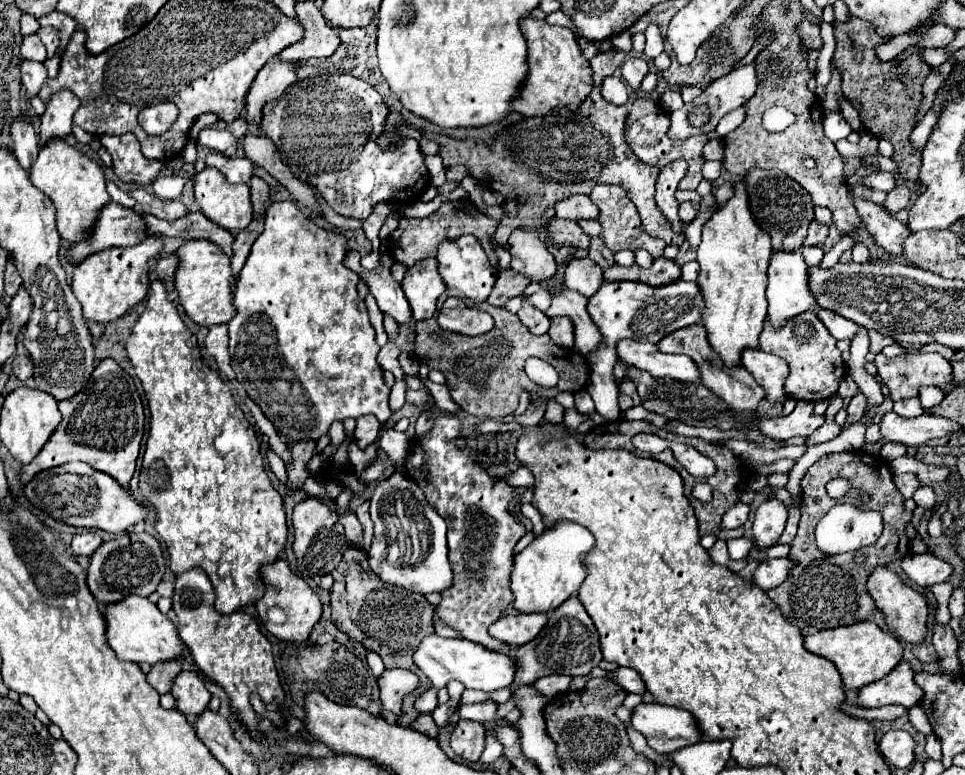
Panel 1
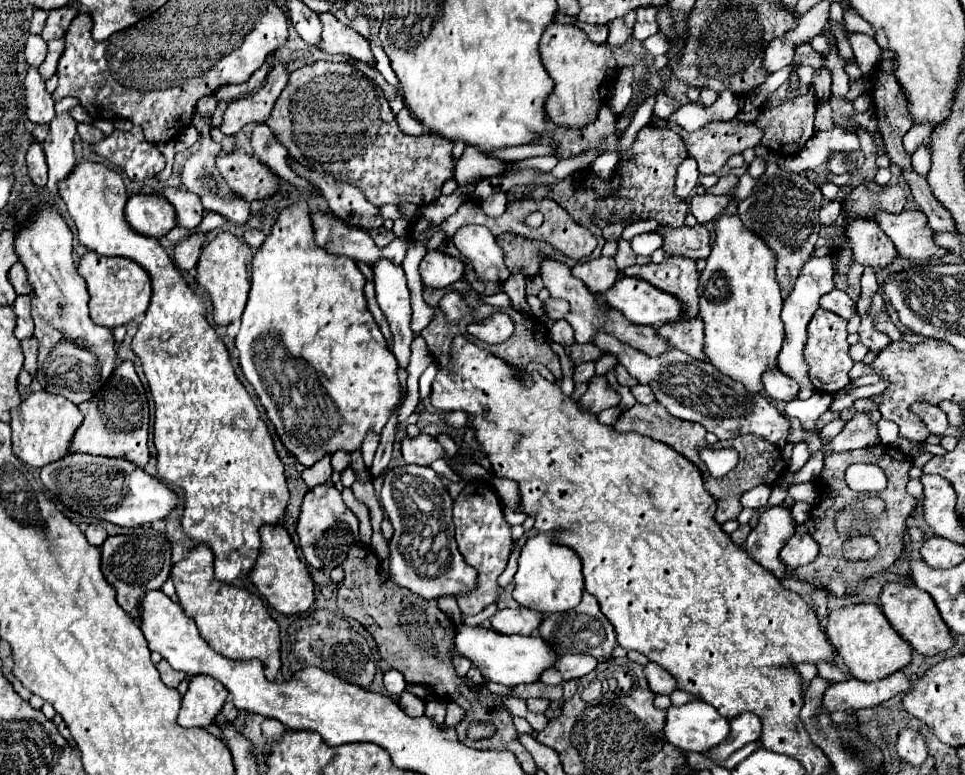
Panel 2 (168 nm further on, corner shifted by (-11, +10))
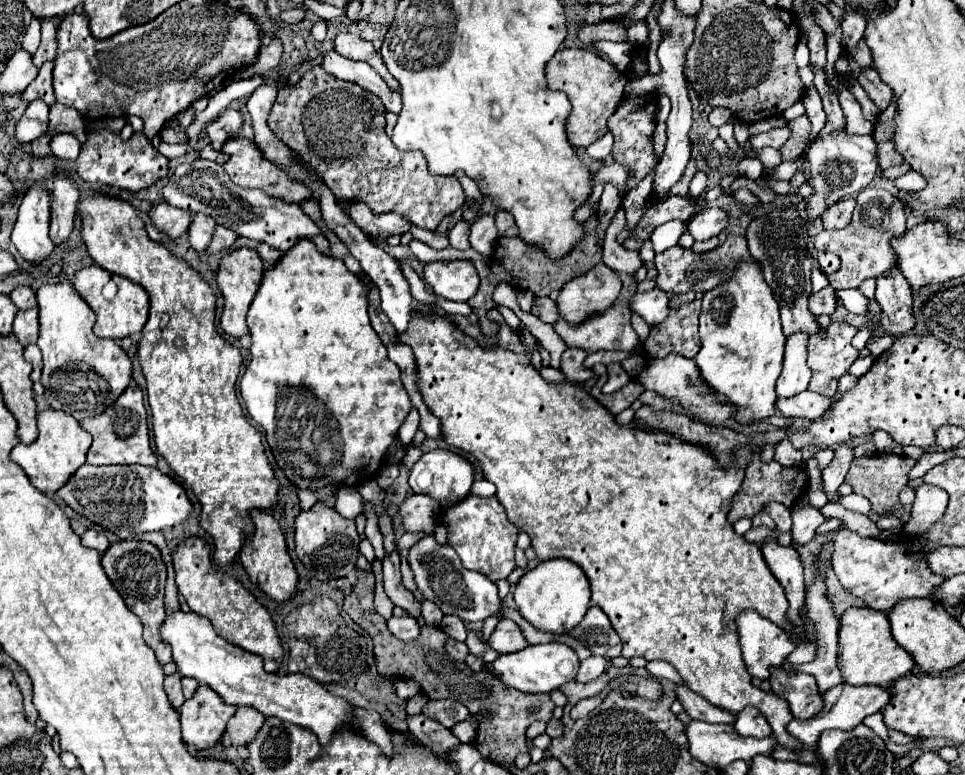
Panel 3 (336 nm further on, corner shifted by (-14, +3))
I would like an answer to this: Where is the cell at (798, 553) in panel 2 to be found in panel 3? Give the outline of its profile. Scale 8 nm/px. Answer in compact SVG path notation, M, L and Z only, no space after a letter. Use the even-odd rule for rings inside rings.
M794 508L792 510L792 542L798 546L804 546L814 538L814 530L826 520L816 508Z

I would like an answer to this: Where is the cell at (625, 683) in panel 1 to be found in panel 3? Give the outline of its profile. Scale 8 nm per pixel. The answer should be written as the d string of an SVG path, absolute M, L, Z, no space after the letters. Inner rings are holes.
M676 684L676 700L684 706L684 710L690 714L694 720L706 720L706 722L722 722L722 724L732 724L736 720L734 714L722 712L720 708L714 708L708 700L702 696L694 694L686 684Z

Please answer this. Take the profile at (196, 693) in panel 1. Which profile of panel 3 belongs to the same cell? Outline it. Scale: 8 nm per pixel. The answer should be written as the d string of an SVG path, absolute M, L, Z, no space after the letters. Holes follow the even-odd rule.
M200 686L180 708L182 740L204 750L220 740L236 708L226 704L212 688Z

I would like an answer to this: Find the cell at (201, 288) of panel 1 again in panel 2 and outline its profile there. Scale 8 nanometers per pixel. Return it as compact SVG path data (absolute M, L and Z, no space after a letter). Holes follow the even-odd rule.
M219 233L203 251L197 265L197 283L205 289L213 303L213 319L219 325L229 325L239 321L249 295L249 267L253 259L253 249L233 233Z

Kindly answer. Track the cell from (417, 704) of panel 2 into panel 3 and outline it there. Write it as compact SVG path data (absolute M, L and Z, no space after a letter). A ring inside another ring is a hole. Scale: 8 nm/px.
M424 714L418 716L406 716L406 724L412 736L416 736L416 740L424 746L430 746L434 752L438 754L446 754L452 748L458 746L458 738L452 736L452 732L448 728L442 728L442 724L438 724L436 720L430 720Z

